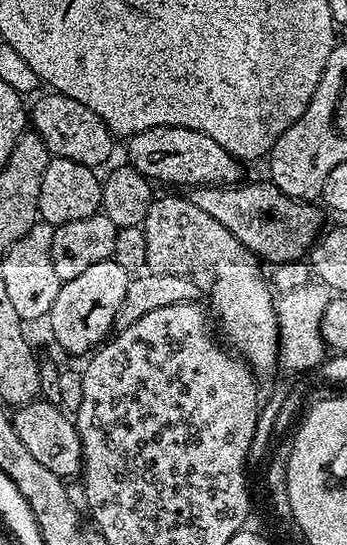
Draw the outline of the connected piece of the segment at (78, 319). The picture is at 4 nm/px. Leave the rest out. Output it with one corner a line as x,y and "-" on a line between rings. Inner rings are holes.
110,259
93,264
75,279
61,282
55,307
51,307
47,318
58,347
65,353
92,354
114,332
115,315
123,307
130,280
131,274

